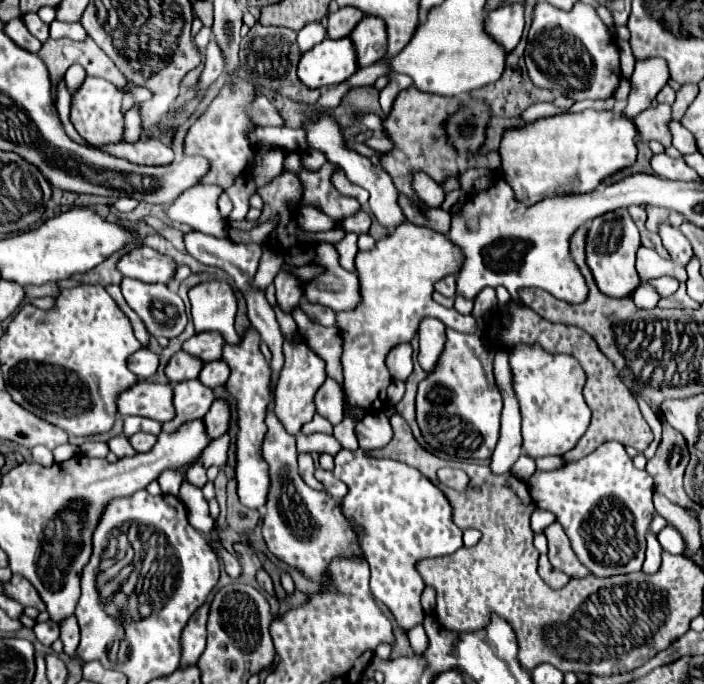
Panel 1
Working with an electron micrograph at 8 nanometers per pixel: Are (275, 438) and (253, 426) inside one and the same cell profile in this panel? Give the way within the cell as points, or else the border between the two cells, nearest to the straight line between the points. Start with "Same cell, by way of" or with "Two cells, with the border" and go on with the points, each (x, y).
Two cells, with the border (266, 507), (270, 488), (270, 474), (268, 464), (262, 455), (262, 445), (267, 433), (265, 416), (270, 404), (270, 393)

